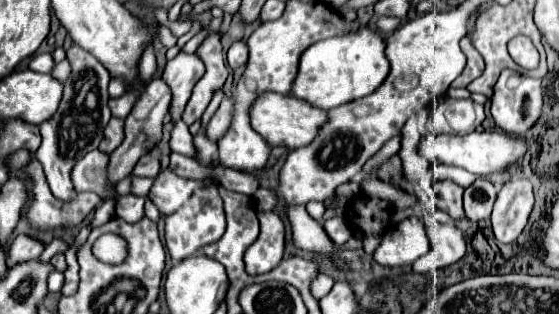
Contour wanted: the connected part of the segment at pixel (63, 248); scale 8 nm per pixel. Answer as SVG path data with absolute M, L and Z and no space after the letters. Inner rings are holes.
M54 238L52 242L45 248L44 252L39 257L42 262L49 262L50 259L58 254L65 253L68 249L68 244L61 238Z

